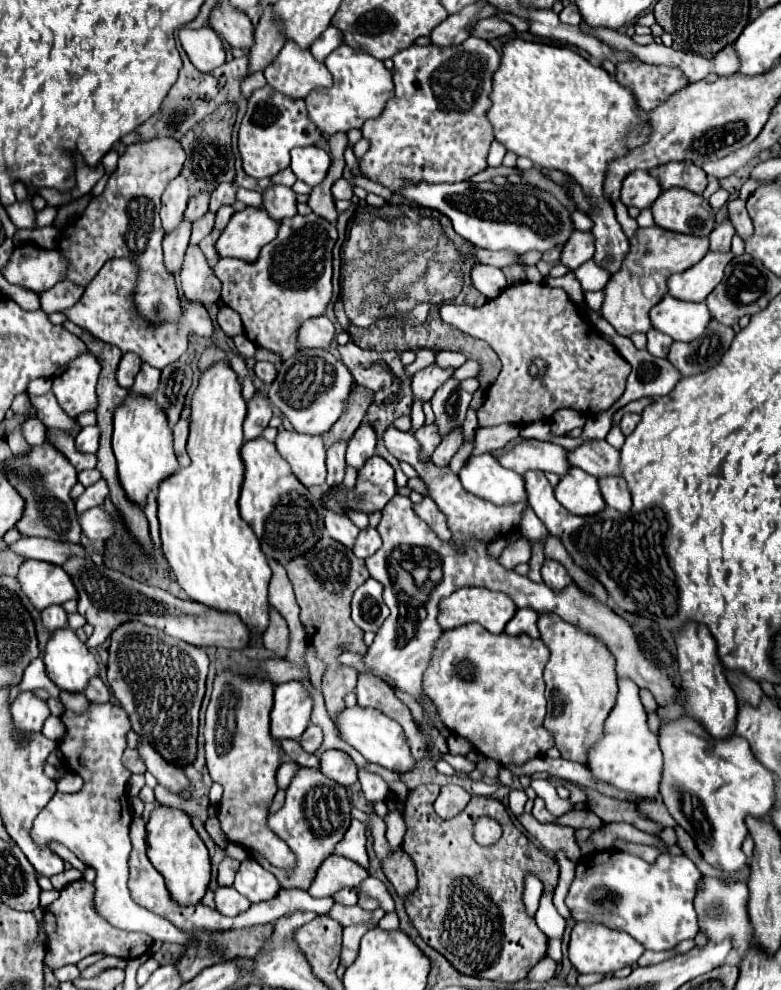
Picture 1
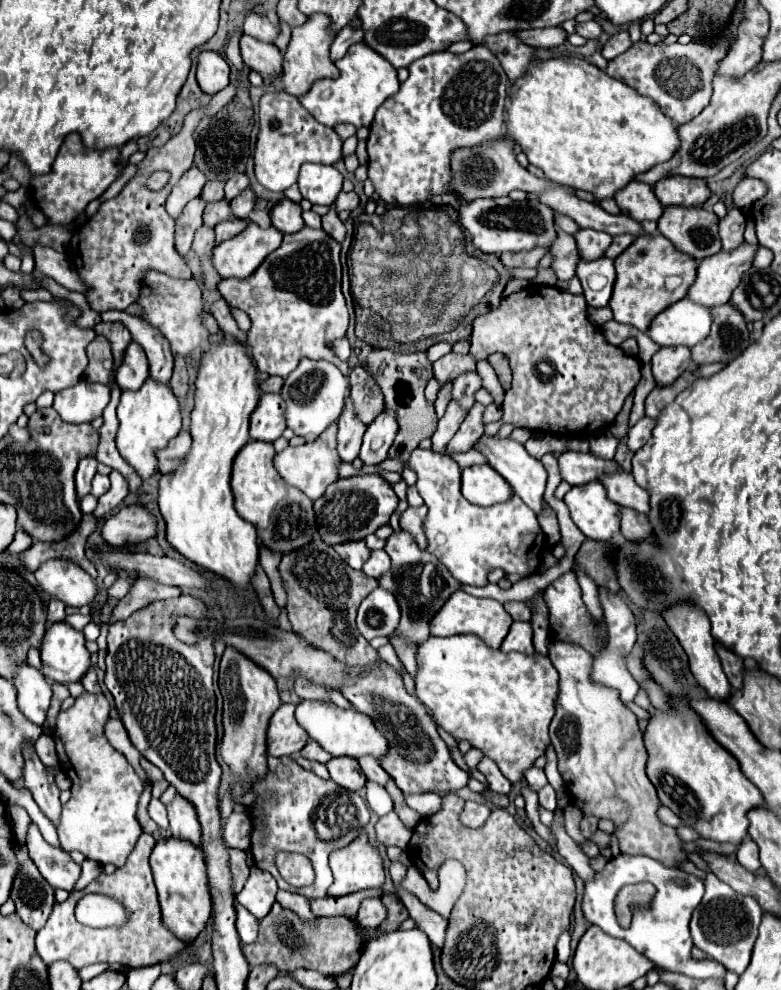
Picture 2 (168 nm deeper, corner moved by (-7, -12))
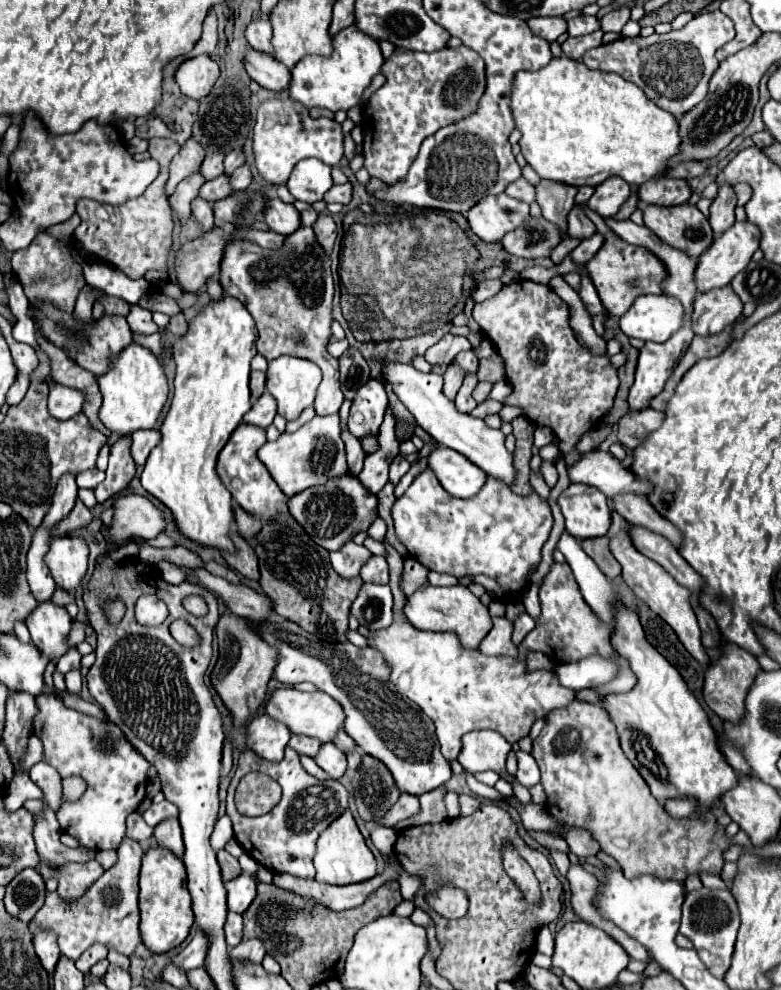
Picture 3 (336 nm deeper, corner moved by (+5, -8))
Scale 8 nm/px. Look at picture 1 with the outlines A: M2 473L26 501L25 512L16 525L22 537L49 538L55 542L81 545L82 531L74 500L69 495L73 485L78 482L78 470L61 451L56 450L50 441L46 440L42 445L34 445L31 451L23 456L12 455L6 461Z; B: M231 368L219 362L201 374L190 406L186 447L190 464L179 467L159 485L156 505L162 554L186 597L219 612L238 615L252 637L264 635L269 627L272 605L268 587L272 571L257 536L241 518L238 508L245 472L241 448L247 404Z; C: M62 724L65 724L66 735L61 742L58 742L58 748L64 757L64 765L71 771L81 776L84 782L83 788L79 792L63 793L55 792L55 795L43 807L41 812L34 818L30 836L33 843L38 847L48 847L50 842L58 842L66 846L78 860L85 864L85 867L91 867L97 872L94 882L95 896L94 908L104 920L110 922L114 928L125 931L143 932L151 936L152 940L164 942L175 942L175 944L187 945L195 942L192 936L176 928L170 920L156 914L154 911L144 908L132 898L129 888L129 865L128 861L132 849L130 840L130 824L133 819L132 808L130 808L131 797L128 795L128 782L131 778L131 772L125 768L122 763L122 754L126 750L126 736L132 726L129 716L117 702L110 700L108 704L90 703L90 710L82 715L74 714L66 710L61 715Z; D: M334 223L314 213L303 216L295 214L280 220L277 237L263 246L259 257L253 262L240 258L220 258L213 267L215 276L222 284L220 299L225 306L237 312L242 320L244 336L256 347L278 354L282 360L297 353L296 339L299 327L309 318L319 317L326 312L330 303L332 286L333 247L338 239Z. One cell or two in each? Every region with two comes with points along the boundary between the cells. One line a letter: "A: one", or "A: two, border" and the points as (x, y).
A: one
B: one
C: one
D: one

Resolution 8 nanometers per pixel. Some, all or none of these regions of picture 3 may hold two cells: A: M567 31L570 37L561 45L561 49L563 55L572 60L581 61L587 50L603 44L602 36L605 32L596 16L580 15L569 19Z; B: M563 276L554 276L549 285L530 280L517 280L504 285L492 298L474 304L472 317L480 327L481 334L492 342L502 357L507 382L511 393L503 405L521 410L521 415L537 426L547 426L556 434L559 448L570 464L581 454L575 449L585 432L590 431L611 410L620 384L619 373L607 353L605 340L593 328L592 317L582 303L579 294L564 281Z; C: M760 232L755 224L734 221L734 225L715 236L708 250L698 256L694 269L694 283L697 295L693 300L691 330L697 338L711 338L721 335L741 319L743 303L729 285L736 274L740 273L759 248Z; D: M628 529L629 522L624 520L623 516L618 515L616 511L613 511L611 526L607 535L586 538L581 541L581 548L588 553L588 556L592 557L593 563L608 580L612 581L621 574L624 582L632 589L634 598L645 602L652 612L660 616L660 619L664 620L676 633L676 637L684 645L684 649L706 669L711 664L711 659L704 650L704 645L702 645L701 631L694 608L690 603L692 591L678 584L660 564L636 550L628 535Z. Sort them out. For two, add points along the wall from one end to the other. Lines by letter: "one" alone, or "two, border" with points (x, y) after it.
A: two, border (600, 29), (580, 36), (570, 37)
B: two, border (549, 284), (568, 306), (568, 321), (575, 337), (593, 352), (604, 353)
C: two, border (728, 285), (712, 289), (697, 295)
D: two, border (607, 534), (611, 554), (619, 564), (621, 573)

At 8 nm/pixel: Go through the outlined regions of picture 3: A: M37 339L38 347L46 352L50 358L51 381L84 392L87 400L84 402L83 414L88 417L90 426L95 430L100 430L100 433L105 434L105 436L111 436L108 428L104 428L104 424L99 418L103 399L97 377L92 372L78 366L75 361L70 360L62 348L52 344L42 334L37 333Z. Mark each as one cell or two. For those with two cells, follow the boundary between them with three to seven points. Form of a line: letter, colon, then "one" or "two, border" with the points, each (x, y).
A: one

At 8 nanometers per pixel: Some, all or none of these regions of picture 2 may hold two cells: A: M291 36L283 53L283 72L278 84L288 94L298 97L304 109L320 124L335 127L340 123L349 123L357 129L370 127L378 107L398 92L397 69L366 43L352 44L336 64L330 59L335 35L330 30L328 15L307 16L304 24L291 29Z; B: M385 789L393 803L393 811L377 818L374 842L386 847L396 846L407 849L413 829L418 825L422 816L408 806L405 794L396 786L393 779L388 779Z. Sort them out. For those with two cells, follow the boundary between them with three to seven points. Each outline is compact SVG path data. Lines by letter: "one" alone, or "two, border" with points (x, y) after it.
A: two, border (336, 64), (338, 74), (335, 77), (317, 79), (298, 97)
B: two, border (393, 810), (399, 819), (412, 831)

